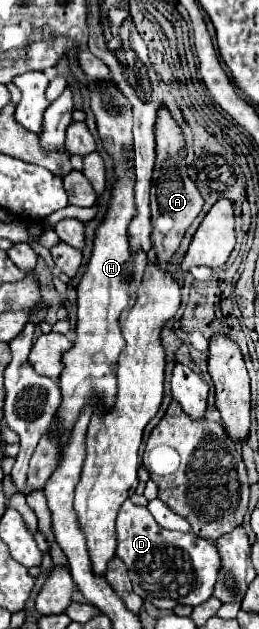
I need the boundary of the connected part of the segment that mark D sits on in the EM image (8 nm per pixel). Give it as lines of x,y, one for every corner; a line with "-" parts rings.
125,500
117,516
117,554
129,568
129,578
133,582
133,592
143,600
151,602
161,610
173,610
177,604
197,606
211,598
217,574
219,574
219,550
215,542
197,538
193,532
171,532
161,528
151,512
145,506
135,506
131,500

